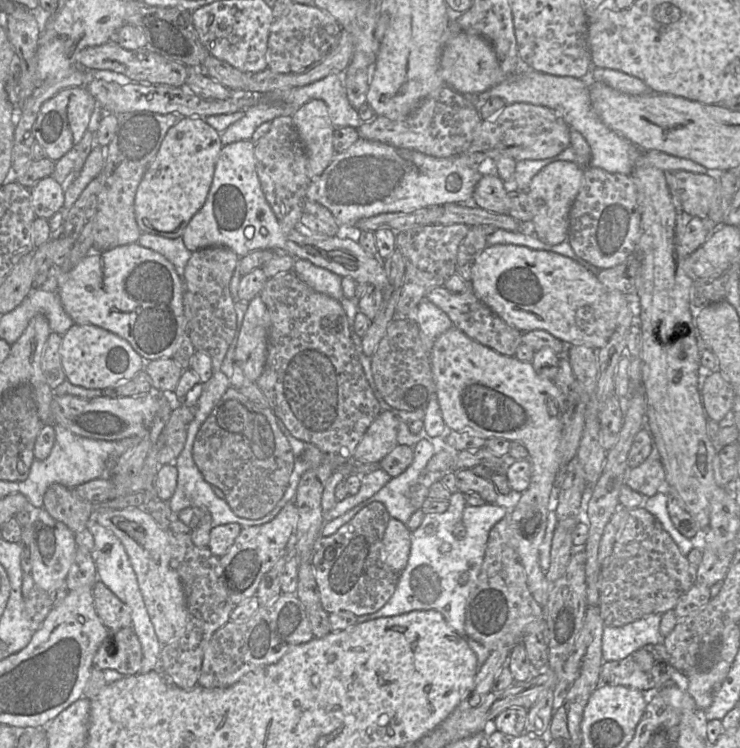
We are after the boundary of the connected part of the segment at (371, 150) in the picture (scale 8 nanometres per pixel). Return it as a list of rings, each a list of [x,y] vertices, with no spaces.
[[[359,138],[347,150],[336,153],[323,173],[312,179],[317,181],[318,188],[315,199],[311,201],[328,208],[340,227],[353,227],[359,219],[381,213],[411,213],[426,207],[451,203],[473,206],[473,191],[483,177],[478,167],[479,164],[472,163],[467,155],[436,158],[418,151]]]

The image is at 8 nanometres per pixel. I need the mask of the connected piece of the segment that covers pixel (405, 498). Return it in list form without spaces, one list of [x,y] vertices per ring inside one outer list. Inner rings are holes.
[[[422,439],[413,447],[414,458],[411,465],[400,475],[391,478],[377,493],[375,493],[370,498],[361,502],[353,509],[349,510],[345,514],[337,517],[336,519],[324,522],[320,530],[320,535],[322,537],[328,537],[334,534],[342,525],[350,521],[363,507],[367,506],[372,502],[382,503],[386,510],[388,511],[391,518],[401,521],[407,524],[411,515],[421,509],[423,502],[428,495],[429,487],[440,481],[443,476],[452,471],[436,471],[428,472],[426,470],[426,465],[431,457],[436,453],[434,445],[429,441],[429,439]]]

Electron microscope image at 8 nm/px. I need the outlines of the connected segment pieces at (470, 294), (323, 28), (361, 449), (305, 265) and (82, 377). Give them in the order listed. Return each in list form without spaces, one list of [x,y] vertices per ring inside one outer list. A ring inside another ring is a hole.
[[[443,286],[436,287],[426,295],[425,299],[444,311],[451,319],[453,326],[464,332],[469,338],[502,355],[514,357],[517,348],[522,344],[523,333],[508,325],[494,313],[475,295],[471,288],[463,293],[452,293]]]
[[[293,3],[270,27],[266,61],[275,73],[297,73],[320,61],[333,48],[342,27],[327,11],[316,6]]]
[[[382,411],[355,448],[353,461],[359,464],[379,463],[398,445],[399,423],[399,418],[392,412]]]
[[[296,260],[292,272],[315,291],[339,301],[347,313],[352,329],[352,323],[358,313],[357,301],[359,299],[345,298],[341,288],[342,277],[315,266],[308,260]]]
[[[74,324],[62,335],[61,364],[66,380],[86,389],[105,390],[133,378],[146,361],[123,338],[97,326]]]

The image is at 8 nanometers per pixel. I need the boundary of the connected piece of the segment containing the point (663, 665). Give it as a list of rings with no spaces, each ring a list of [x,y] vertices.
[[[662,643],[646,645],[622,660],[603,662],[600,680],[601,684],[625,686],[639,691],[658,690],[667,682],[674,682],[680,688],[688,689],[686,676],[672,665],[670,655]]]

